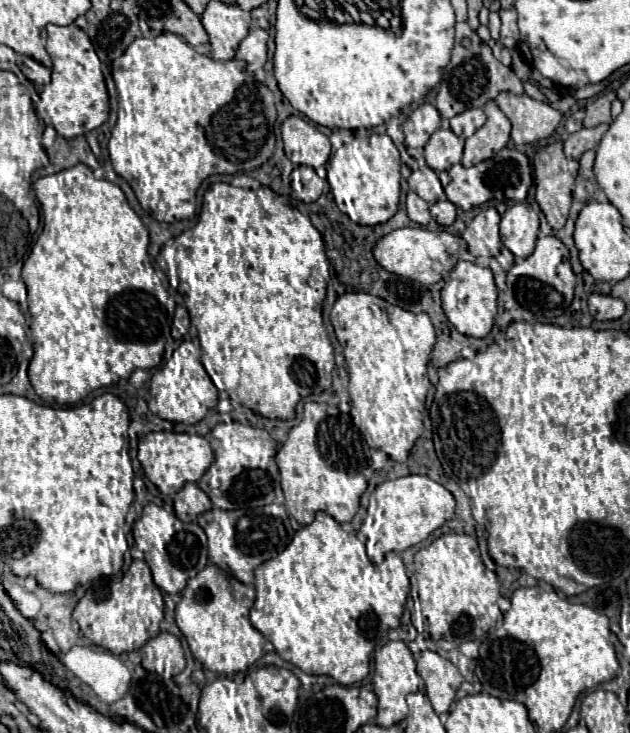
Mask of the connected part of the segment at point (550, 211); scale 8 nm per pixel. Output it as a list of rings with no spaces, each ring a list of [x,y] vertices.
[[[556,141],[552,145],[542,147],[534,155],[532,167],[534,167],[534,183],[536,183],[536,201],[542,207],[550,227],[562,229],[568,219],[568,211],[570,211],[570,203],[572,203],[572,185],[575,182],[579,162],[568,159],[562,151],[562,141]]]

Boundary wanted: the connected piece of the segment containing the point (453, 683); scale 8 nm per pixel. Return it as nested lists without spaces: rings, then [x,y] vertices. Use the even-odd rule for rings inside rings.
[[[424,651],[418,659],[418,675],[424,679],[426,695],[438,715],[450,715],[456,705],[456,691],[464,678],[460,671],[434,651]]]

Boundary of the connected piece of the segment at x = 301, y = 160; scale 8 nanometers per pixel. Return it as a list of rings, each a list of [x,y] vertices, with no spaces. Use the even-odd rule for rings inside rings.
[[[288,117],[282,123],[282,141],[286,157],[296,165],[322,167],[330,157],[330,141],[310,121],[302,117]]]

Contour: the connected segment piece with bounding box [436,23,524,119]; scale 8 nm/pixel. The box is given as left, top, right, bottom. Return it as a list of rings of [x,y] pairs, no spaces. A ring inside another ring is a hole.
[[[458,23],[456,25],[456,43],[452,49],[452,61],[444,69],[440,89],[436,95],[436,109],[440,111],[440,115],[444,119],[450,119],[450,117],[466,111],[466,105],[484,107],[490,99],[494,99],[502,91],[524,93],[524,85],[510,67],[504,67],[492,55],[492,49],[476,35],[476,31],[470,29],[468,23]]]

